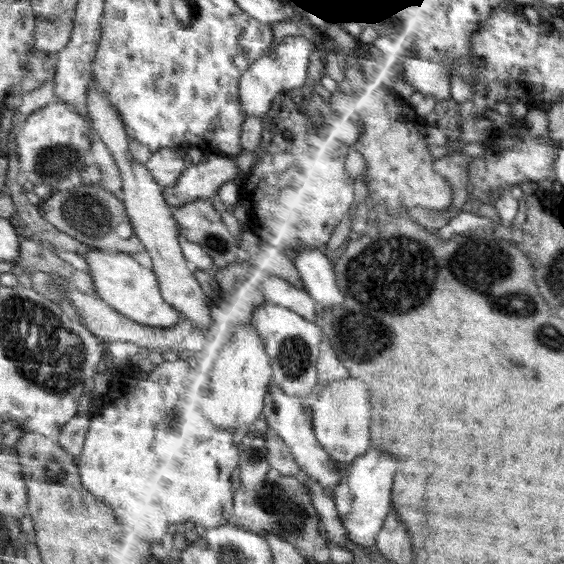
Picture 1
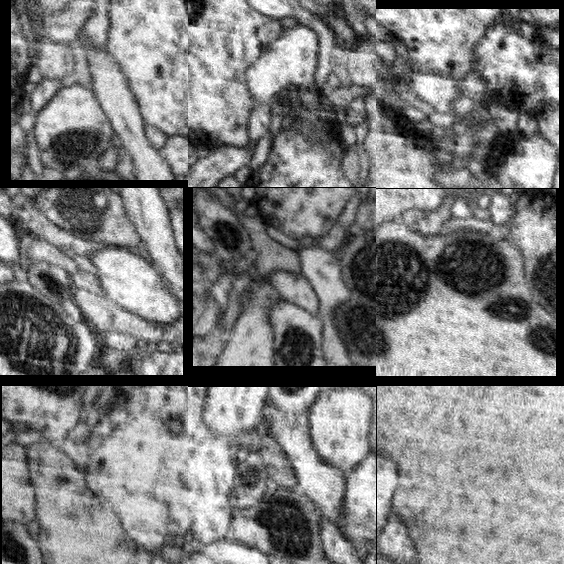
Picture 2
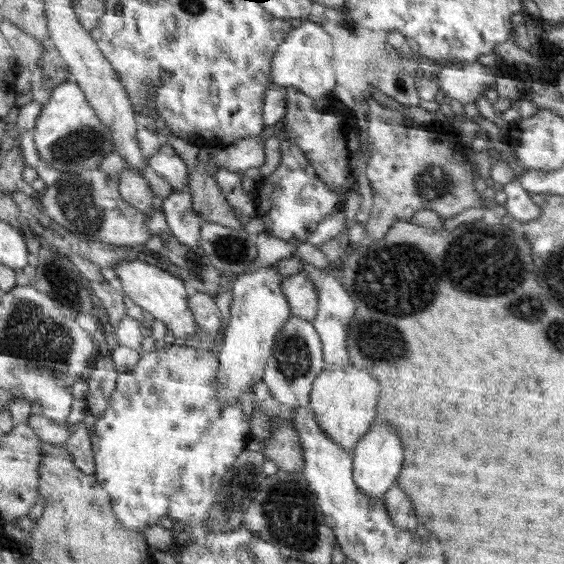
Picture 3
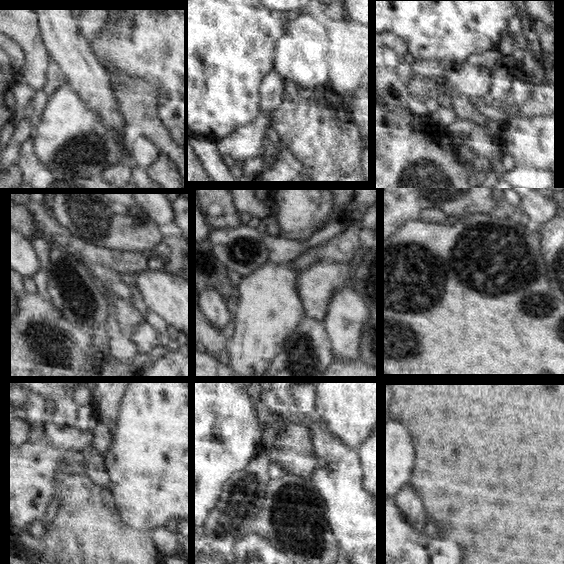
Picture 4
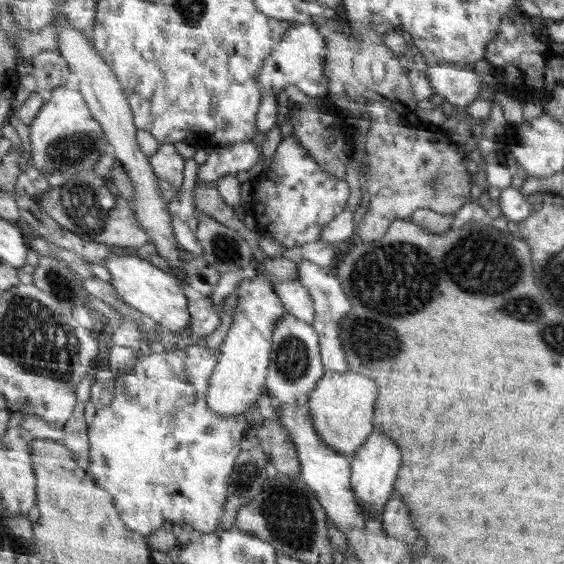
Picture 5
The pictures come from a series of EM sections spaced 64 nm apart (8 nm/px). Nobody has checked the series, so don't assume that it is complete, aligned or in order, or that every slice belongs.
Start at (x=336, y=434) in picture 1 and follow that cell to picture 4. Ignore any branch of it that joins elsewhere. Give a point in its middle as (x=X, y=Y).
(x=351, y=400)

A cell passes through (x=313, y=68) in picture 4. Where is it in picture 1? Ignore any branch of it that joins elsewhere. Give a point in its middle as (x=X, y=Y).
(x=285, y=67)

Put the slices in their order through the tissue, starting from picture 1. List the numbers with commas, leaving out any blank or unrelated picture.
1, 2, 5, 3, 4

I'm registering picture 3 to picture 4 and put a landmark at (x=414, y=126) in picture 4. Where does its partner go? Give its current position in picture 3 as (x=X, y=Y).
(x=424, y=125)

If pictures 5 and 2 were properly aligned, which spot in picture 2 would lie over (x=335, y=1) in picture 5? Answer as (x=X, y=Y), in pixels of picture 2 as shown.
(x=335, y=0)

